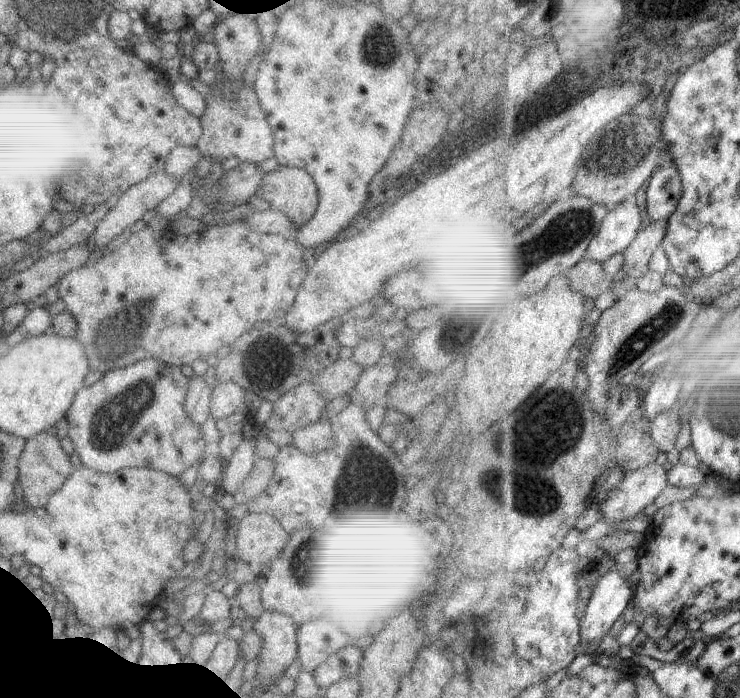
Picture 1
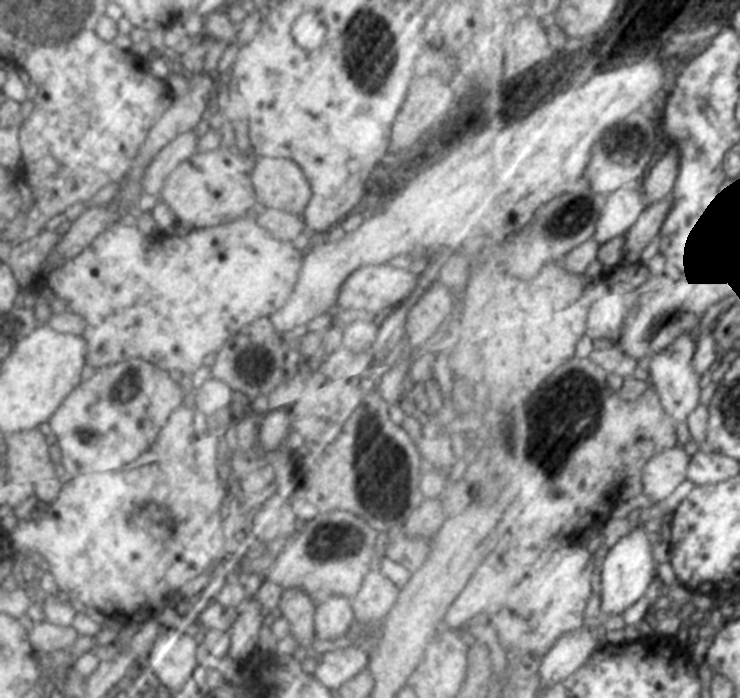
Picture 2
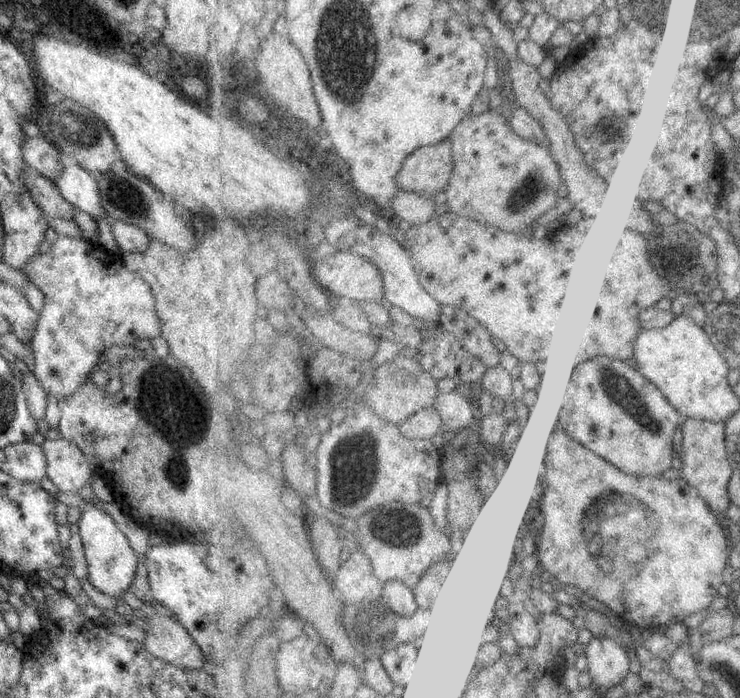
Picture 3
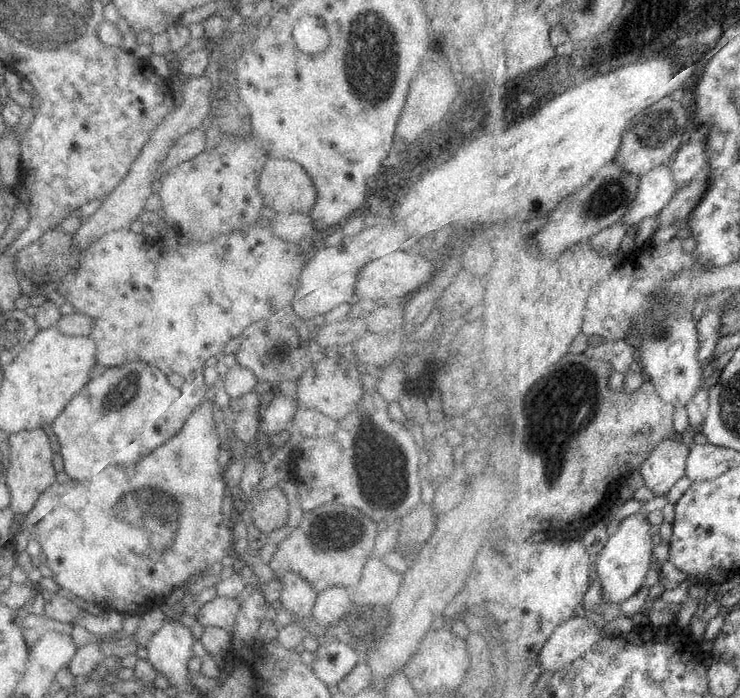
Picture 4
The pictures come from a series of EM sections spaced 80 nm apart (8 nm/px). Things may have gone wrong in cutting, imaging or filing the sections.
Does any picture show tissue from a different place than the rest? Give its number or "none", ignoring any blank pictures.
none

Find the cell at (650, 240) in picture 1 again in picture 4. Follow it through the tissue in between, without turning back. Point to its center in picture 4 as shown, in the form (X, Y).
(689, 197)

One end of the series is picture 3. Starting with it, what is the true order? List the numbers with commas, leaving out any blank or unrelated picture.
3, 4, 2, 1

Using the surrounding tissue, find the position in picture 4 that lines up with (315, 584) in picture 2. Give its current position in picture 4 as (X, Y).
(312, 579)

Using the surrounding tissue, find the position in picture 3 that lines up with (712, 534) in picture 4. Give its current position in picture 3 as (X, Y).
(18, 535)

